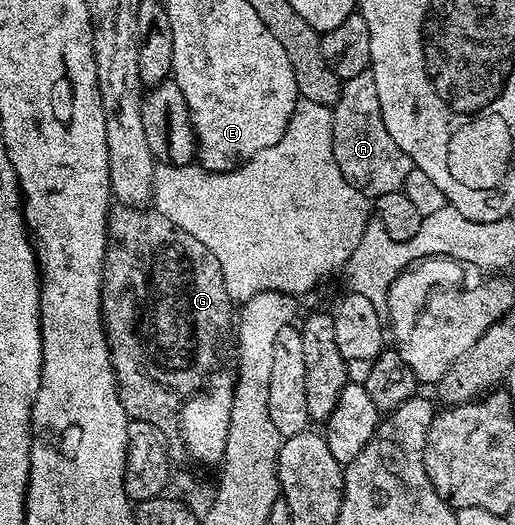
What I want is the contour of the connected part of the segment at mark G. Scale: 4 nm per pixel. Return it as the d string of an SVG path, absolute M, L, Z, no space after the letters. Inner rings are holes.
M117 207L112 210L109 214L109 231L107 234L107 248L105 251L105 280L101 287L101 319L105 323L105 338L109 340L109 354L113 360L113 373L117 376L117 394L119 399L123 403L126 415L134 421L142 421L143 423L151 423L152 425L164 426L164 421L169 416L176 414L180 410L181 406L193 396L194 393L198 392L202 388L203 382L218 368L217 356L221 353L221 340L225 337L225 332L230 332L231 326L235 321L235 305L234 302L229 300L227 295L227 287L225 286L225 280L223 279L223 271L219 267L219 259L215 259L215 255L211 255L211 251L207 251L207 247L203 247L203 243L199 243L199 239L195 239L195 235L187 235L187 231L181 230L171 223L170 219L165 218L163 215L156 211L149 211L149 213L141 213L145 211L138 211L133 207Z

